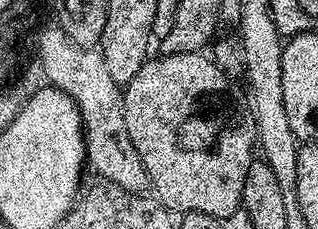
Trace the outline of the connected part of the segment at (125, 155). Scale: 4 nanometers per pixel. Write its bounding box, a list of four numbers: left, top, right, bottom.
[38,26,151,193]

